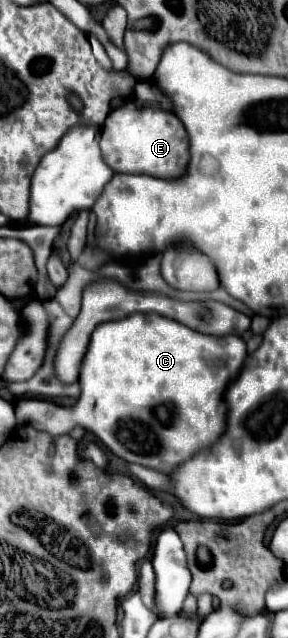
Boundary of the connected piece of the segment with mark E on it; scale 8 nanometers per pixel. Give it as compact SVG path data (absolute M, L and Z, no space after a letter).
M127 98L119 108L111 110L103 124L101 152L113 172L179 178L187 168L189 142L181 120L173 112L165 112L149 104L139 104L135 98Z

